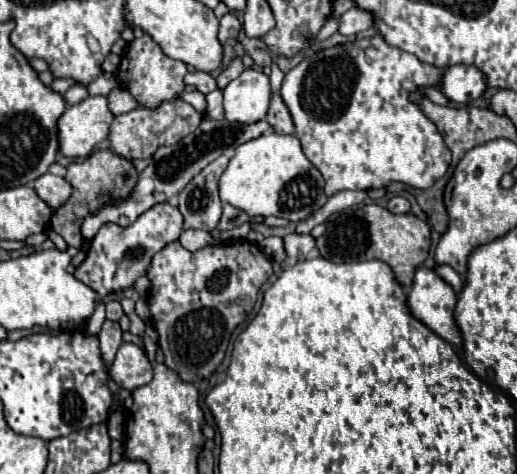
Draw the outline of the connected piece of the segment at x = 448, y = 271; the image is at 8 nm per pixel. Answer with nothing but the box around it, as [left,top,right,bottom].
[435,265,461,293]

